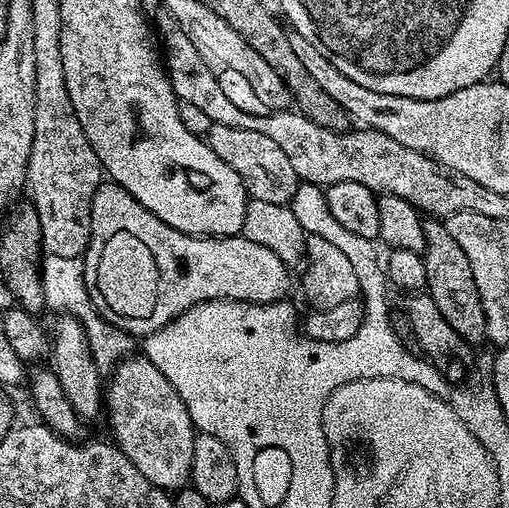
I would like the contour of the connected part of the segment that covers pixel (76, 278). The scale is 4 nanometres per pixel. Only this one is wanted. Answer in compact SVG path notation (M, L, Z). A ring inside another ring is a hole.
M46 255L41 261L41 281L46 309L54 308L55 311L61 312L57 314L68 314L72 319L81 321L98 368L112 369L118 361L134 351L134 337L124 332L122 328L114 328L109 321L101 317L97 307L94 306L85 285L85 266L80 259Z

